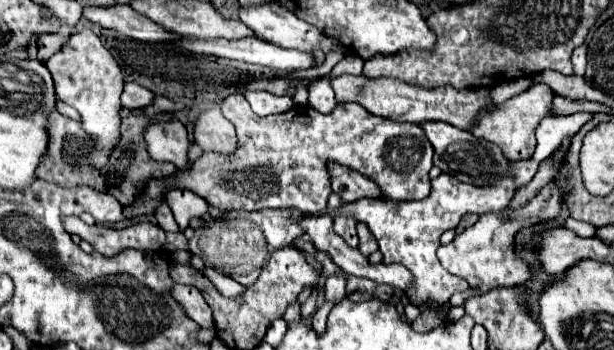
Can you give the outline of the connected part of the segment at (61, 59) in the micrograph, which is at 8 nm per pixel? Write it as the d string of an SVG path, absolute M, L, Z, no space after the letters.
M93 31L73 33L69 41L45 61L45 65L55 79L57 97L81 113L83 129L95 139L95 153L89 155L91 163L95 167L103 167L103 163L107 163L109 151L117 145L119 139L119 97L123 91L121 67Z

